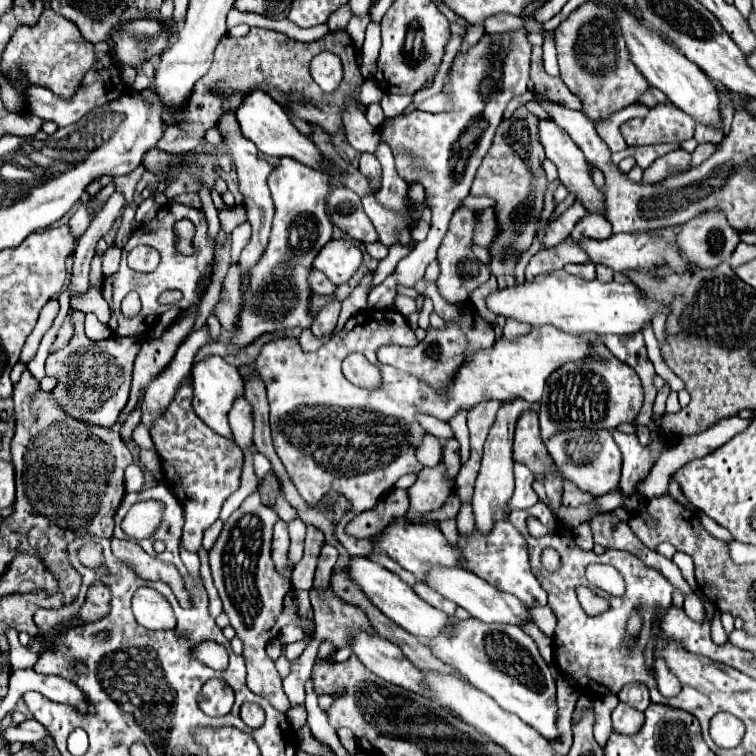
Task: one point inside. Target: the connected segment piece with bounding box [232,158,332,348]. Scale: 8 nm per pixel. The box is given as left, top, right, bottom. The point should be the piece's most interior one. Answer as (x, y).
(278, 299)

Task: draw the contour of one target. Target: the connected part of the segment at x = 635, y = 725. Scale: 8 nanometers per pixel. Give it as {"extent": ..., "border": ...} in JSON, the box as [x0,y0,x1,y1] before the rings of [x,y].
{"extent":[612,702,644,734],"border":[[[620,702],[616,706],[616,710],[612,712],[612,730],[614,732],[620,732],[620,734],[632,734],[636,732],[638,728],[642,728],[642,722],[644,722],[644,714],[624,702]]]}

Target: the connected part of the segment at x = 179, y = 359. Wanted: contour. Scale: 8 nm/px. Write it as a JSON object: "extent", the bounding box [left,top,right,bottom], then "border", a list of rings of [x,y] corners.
{"extent":[140,324,210,430],"border":[[[204,324],[202,328],[194,330],[180,344],[180,348],[178,348],[174,360],[170,362],[170,366],[146,388],[140,410],[142,410],[142,424],[148,430],[152,430],[154,422],[158,418],[162,418],[162,414],[166,412],[170,402],[174,400],[176,390],[190,376],[190,370],[192,370],[192,364],[194,364],[194,356],[206,342],[210,342],[210,328]]]}

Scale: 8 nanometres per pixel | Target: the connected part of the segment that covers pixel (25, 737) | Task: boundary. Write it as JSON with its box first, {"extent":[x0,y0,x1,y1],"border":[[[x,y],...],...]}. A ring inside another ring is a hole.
{"extent":[4,720,50,744],"border":[[[24,720],[18,726],[10,726],[8,730],[4,730],[4,738],[8,742],[22,742],[22,744],[32,744],[32,742],[40,742],[44,738],[48,738],[50,732],[38,724],[36,720]]]}

